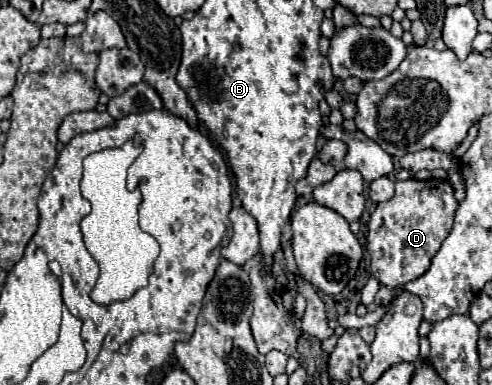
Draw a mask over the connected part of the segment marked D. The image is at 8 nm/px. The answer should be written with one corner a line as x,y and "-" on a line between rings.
395,181
395,195
389,201
379,203
371,213
367,235
371,275
379,279
381,285
397,289
427,273
427,267
431,267
431,259
437,255
441,243
451,231
457,205
459,203
449,181

